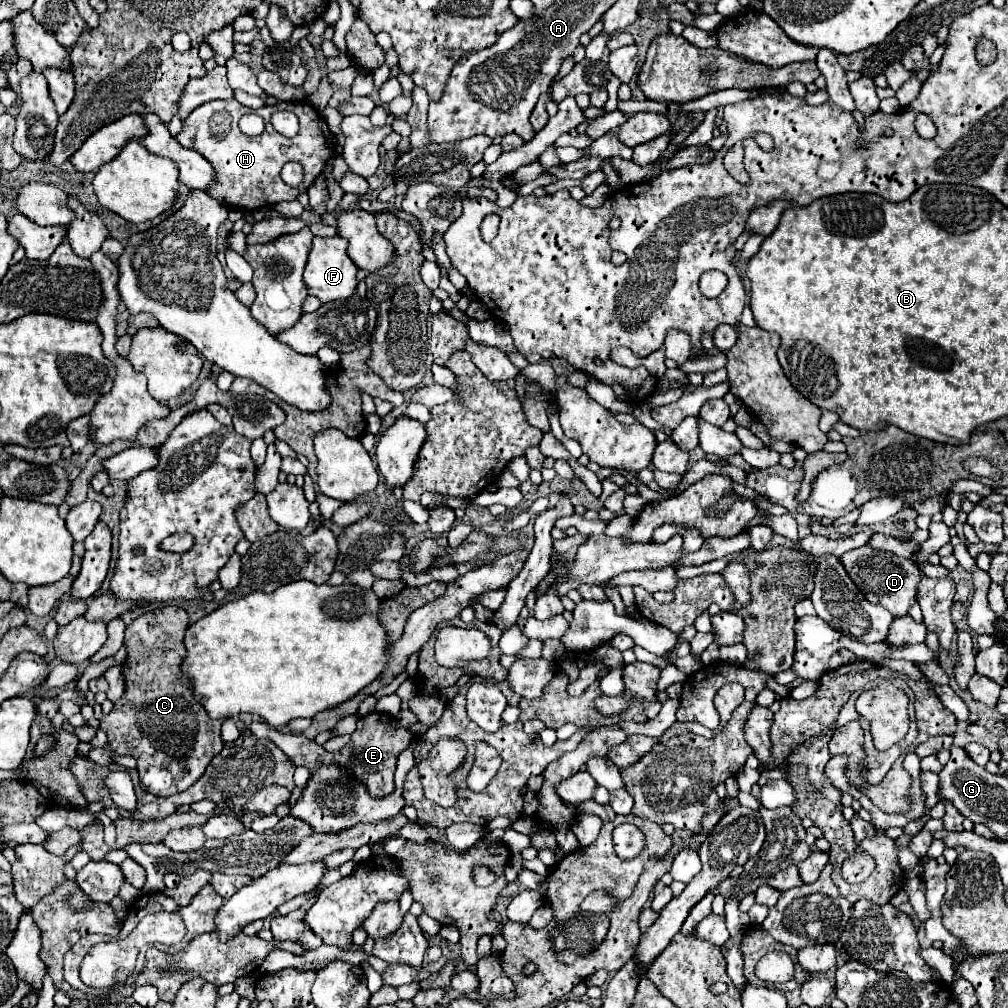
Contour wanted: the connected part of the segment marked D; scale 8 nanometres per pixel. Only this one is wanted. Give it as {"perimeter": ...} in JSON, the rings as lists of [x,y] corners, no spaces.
{"perimeter":[[[864,545],[858,549],[846,551],[842,555],[842,565],[846,567],[846,573],[856,583],[856,587],[864,593],[864,597],[870,603],[886,607],[892,615],[902,617],[908,613],[910,605],[916,603],[916,587],[918,587],[920,571],[914,561],[900,559],[890,551],[878,551],[878,549],[872,549],[870,545]]]}

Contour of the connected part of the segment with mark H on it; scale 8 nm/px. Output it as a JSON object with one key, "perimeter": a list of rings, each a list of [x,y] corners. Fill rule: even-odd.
{"perimeter":[[[236,99],[210,101],[204,103],[202,107],[196,107],[182,121],[182,131],[176,135],[176,139],[184,147],[196,149],[214,167],[218,183],[210,187],[208,195],[220,203],[226,203],[230,207],[242,207],[248,211],[262,209],[266,205],[274,205],[280,201],[294,201],[300,193],[304,193],[314,183],[314,179],[326,167],[330,155],[336,151],[336,137],[330,133],[326,121],[308,101],[304,101],[304,105],[298,101],[266,105],[256,111],[240,105]],[[282,109],[296,113],[296,117],[300,119],[300,131],[292,139],[280,135],[270,123],[270,115]],[[244,113],[256,113],[264,119],[264,131],[258,137],[248,137],[238,129],[238,119]],[[288,161],[296,161],[304,167],[304,179],[298,187],[290,187],[280,179],[280,169]]]}

